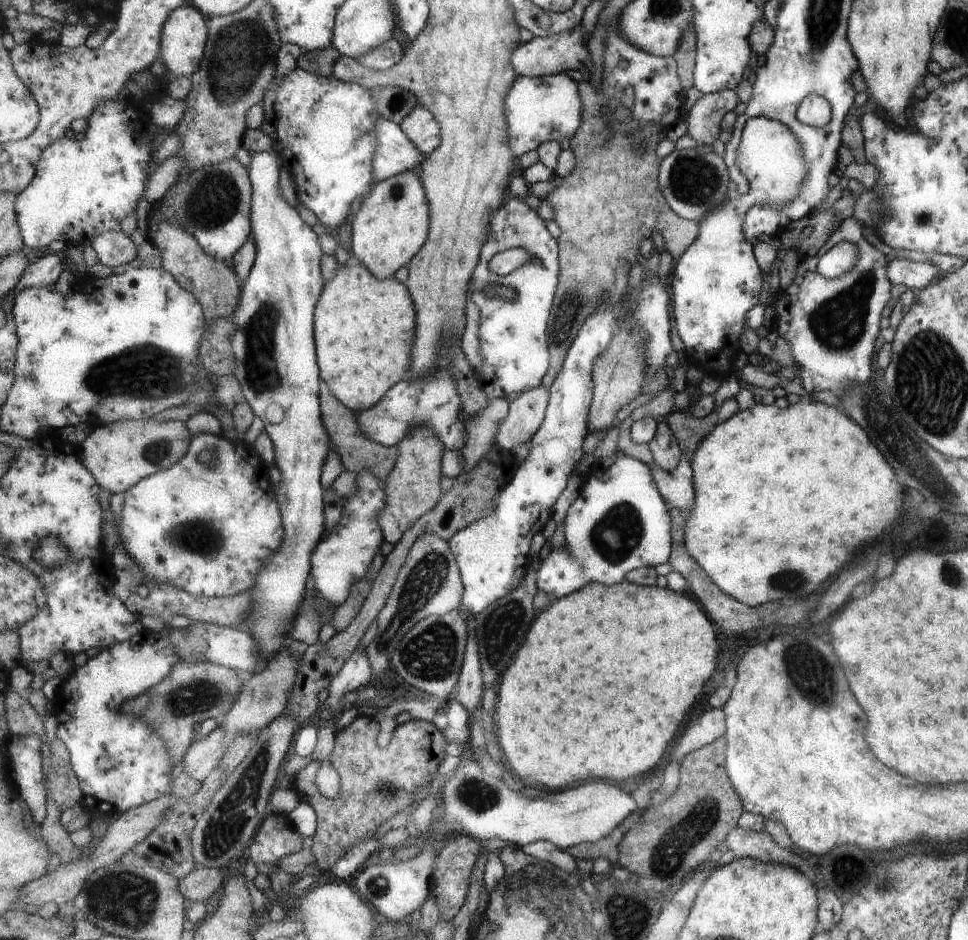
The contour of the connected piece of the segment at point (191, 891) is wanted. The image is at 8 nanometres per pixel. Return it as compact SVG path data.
M199 867L185 878L180 879L180 891L186 898L187 903L205 903L217 890L219 886L225 885L225 877L221 869L208 869Z

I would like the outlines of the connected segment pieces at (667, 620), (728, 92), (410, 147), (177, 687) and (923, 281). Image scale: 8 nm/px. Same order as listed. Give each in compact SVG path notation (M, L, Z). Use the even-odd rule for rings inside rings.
M621 582L621 584L615 584L615 586L603 586L603 584L589 584L587 588L583 588L583 590L579 590L579 592L575 592L575 594L571 594L571 596L567 596L567 598L561 598L561 600L557 600L549 610L545 610L545 612L541 612L541 616L535 620L535 624L533 624L533 628L531 628L531 632L529 632L529 636L527 636L527 642L525 642L525 646L521 646L519 648L519 652L517 652L517 658L515 658L515 662L513 662L513 666L505 672L505 676L503 676L503 682L501 682L501 688L499 688L499 708L497 708L497 724L499 724L499 736L501 736L501 744L503 744L503 748L505 748L505 752L507 752L507 756L509 756L509 762L511 762L511 768L514 773L519 774L519 777L523 782L527 783L527 780L531 780L531 778L535 778L539 784L543 784L543 786L549 786L549 788L567 788L567 786L571 786L571 784L577 784L577 782L587 782L587 780L593 780L593 778L599 778L599 780L609 780L613 783L625 782L627 778L633 778L637 776L637 774L646 776L649 774L650 769L663 758L663 752L665 752L665 748L668 748L670 751L670 745L672 744L673 738L675 738L675 734L679 732L679 726L683 724L683 720L685 720L685 712L687 710L691 710L693 708L693 704L697 702L697 698L699 698L699 694L701 694L701 688L703 688L703 684L709 680L709 676L713 674L713 672L717 672L715 670L715 660L717 660L717 642L715 642L715 636L713 636L713 630L711 630L711 624L709 624L709 620L705 618L705 614L699 610L699 605L697 604L697 600L691 600L692 594L688 591L689 596L685 596L685 594L679 594L679 592L673 592L673 590L667 590L667 588L643 588L643 586L637 586L637 584L633 584L633 582Z
M725 89L718 93L702 95L687 113L687 136L693 138L697 144L717 145L718 126L726 112L732 111L739 102L739 95L731 89Z
M385 117L379 119L379 148L374 154L374 171L377 182L407 171L418 171L427 158L404 133L399 124Z
M181 661L161 684L151 688L151 706L140 721L147 720L146 723L164 738L174 766L184 760L190 746L198 739L195 724L201 725L203 721L211 718L223 719L231 712L242 693L242 679L242 673L211 661Z
M908 259L888 260L885 270L891 284L904 284L912 290L926 287L943 274L929 261Z

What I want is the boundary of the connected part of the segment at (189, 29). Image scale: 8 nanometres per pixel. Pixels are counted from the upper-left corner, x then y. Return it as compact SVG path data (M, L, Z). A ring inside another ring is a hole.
M185 4L174 10L163 27L161 59L164 64L178 75L190 76L198 73L206 56L209 22L193 4Z

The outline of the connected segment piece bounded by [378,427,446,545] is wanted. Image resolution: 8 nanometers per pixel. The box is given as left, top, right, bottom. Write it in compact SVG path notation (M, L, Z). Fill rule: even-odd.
M417 427L409 433L397 448L400 452L395 468L386 482L386 508L378 514L385 540L397 544L403 535L422 516L431 512L444 495L441 488L441 456L446 448L433 431Z

